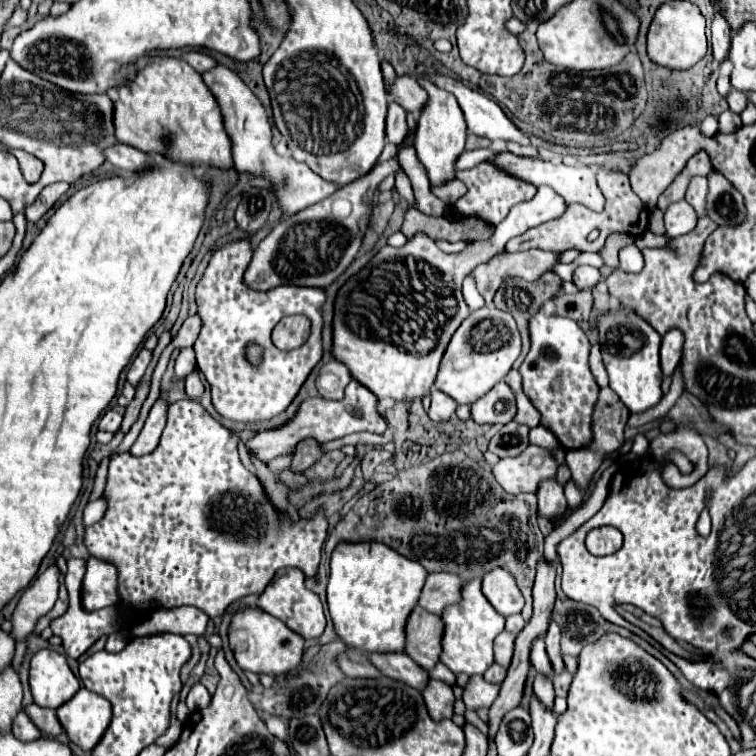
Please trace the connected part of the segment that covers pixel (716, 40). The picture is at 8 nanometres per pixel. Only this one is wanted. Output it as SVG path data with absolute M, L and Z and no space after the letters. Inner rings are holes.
M716 11L716 13L714 13L714 21L712 21L712 55L714 55L714 61L722 63L722 61L728 57L730 39L732 39L730 25L728 25L726 19Z

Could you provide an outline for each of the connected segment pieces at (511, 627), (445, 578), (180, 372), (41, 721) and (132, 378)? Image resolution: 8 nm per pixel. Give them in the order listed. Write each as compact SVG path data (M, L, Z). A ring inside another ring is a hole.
M510 615L510 617L506 617L506 631L514 633L514 635L518 635L524 625L526 625L526 621L522 619L522 615Z
M428 573L418 605L430 613L440 615L444 607L460 601L460 589L464 581L452 573Z
M188 347L188 349L182 349L182 353L178 355L176 359L176 377L186 377L188 373L192 373L192 369L196 367L196 359L194 359L194 351Z
M30 705L30 707L26 707L24 711L30 715L30 719L34 721L34 725L36 725L42 733L46 733L46 735L50 735L50 737L58 737L58 735L64 733L64 729L62 729L62 725L60 725L54 709L42 709L42 707L38 707L38 705Z
M140 349L140 353L138 353L136 359L132 361L132 365L130 365L130 369L128 369L128 377L126 377L132 387L136 387L138 381L142 379L142 375L144 375L144 371L146 371L150 359L152 359L152 353L150 353L148 349Z

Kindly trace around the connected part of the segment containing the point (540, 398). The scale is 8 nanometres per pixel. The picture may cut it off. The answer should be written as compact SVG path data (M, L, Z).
M534 313L528 321L530 353L520 365L522 387L534 407L542 413L542 425L550 429L564 449L582 449L590 445L590 419L598 399L598 385L588 367L590 341L580 325L568 317Z

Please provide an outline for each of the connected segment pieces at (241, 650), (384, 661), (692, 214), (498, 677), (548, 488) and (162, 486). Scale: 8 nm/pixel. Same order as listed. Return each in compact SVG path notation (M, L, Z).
M252 607L238 611L232 617L228 639L230 639L230 649L234 653L236 663L244 671L252 671L252 673L284 675L300 663L302 651L304 651L304 639L298 633L290 631L280 619L268 615L266 611L252 609Z
M368 653L368 657L372 665L390 679L404 681L414 689L422 689L428 683L428 673L420 669L406 653Z
M678 201L666 209L664 221L666 221L666 235L674 239L690 233L698 221L698 215L686 201Z
M494 663L486 673L484 673L484 679L486 681L490 681L490 683L502 683L502 679L506 677L506 669L502 669L502 665L498 665L498 663Z
M542 481L538 487L538 513L542 513L546 519L554 519L562 515L566 509L566 497L564 497L564 487L556 481Z
M184 399L178 403L172 403L168 409L168 423L164 427L162 439L158 443L158 447L144 457L132 457L130 453L122 453L118 457L114 457L110 461L110 473L108 473L108 485L104 491L106 499L108 499L108 511L104 515L102 521L98 521L96 525L86 529L86 537L84 543L90 551L92 557L100 557L106 559L110 563L114 563L118 567L118 591L120 591L120 599L126 601L126 605L134 605L130 610L130 618L139 614L149 614L154 611L154 607L180 607L180 605L192 605L192 607L200 607L208 617L220 617L224 613L224 609L250 593L262 593L264 587L270 583L270 579L274 577L274 573L282 567L298 567L306 573L306 577L314 577L318 571L318 563L320 563L320 551L322 551L322 543L328 535L328 523L322 515L316 515L312 519L300 519L296 523L290 523L290 519L286 515L278 515L274 511L274 507L270 505L270 501L266 499L266 495L262 493L262 487L256 479L254 473L250 473L242 463L240 463L238 453L238 437L228 431L226 427L222 427L198 401L192 399Z

